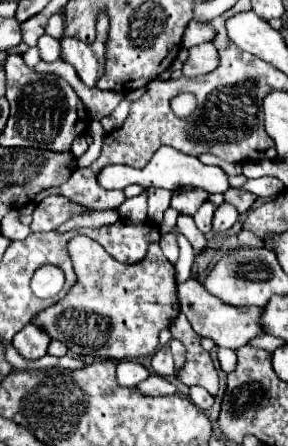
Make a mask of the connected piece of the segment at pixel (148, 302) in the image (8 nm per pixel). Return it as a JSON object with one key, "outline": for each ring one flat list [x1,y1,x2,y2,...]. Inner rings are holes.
{"outline":[[87,235,69,241,69,257,77,273,77,283,65,299,41,311,33,323,43,327,53,339,63,341,77,355,101,359,137,359,153,355,159,333,173,325,179,313,175,295,175,267,163,255,159,243,151,243,147,255,133,265,123,265]]}

